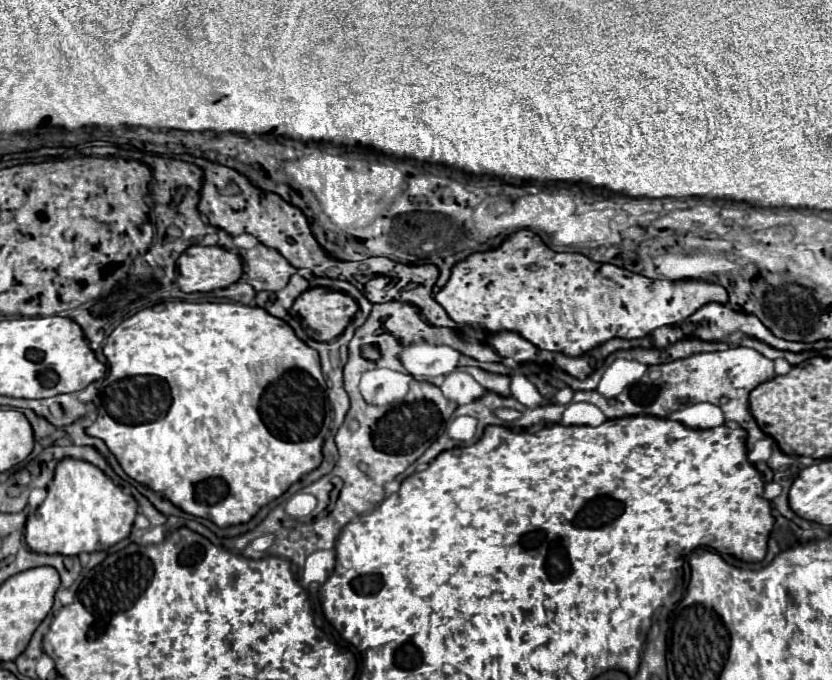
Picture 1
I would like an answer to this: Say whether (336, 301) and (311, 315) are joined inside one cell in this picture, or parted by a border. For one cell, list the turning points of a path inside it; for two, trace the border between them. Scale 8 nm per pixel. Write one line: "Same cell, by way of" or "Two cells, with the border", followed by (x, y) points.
Same cell, by way of (310, 312)

